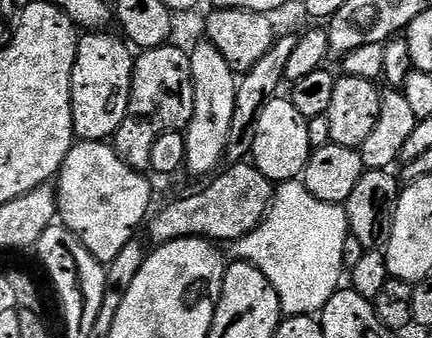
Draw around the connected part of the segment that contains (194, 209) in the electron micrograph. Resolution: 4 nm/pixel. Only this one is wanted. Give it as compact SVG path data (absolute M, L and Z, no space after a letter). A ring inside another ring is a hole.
M243 161L227 168L226 172L223 170L215 174L203 191L186 195L183 199L160 208L158 212L155 210L148 223L151 244L161 245L175 243L178 239L201 237L219 244L233 245L256 230L262 224L262 218L274 199L275 184L268 177L264 177L264 173L260 173L260 169L253 162Z

